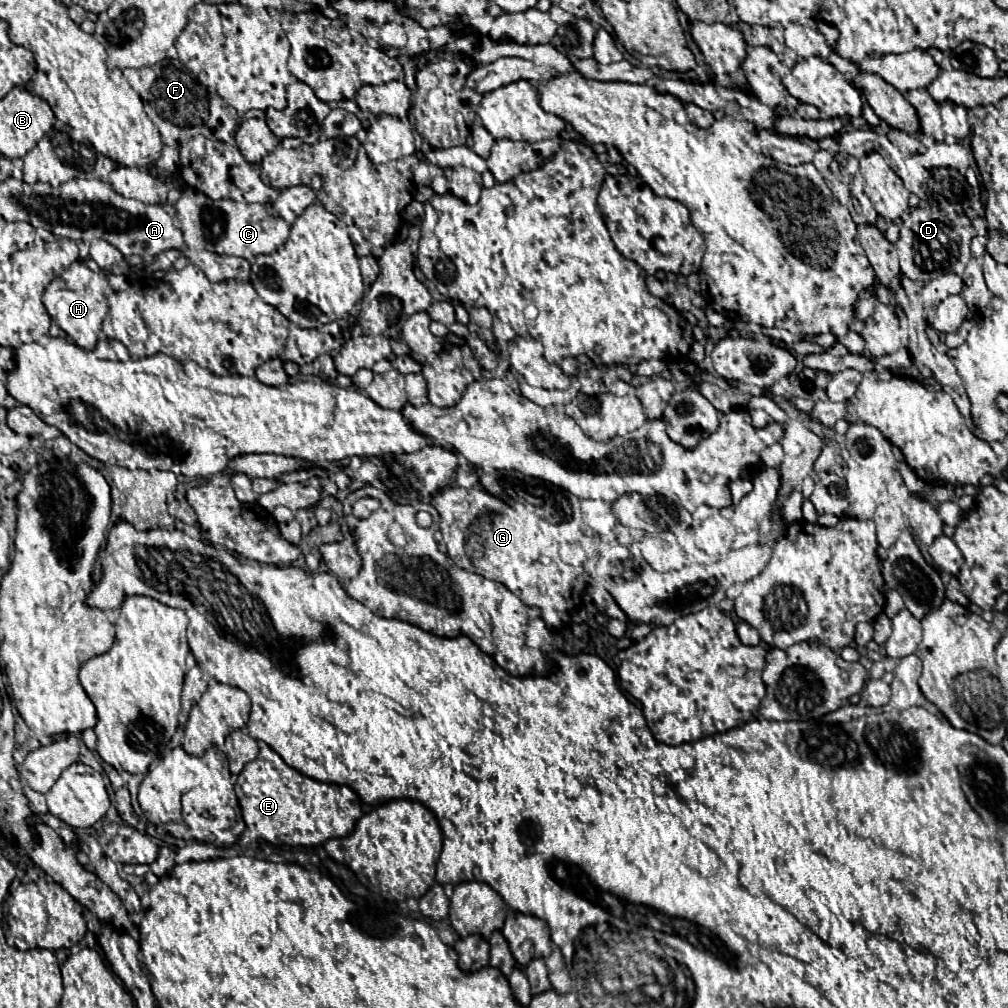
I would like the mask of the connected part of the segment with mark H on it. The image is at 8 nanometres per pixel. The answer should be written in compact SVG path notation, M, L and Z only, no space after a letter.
M76 261L66 271L68 271L68 289L64 287L64 281L60 277L52 279L44 291L44 307L50 313L50 317L60 325L60 329L64 329L78 347L92 351L96 347L98 333L102 331L102 321L108 313L106 297L110 293L110 287L106 275L102 271L90 269L86 261Z

